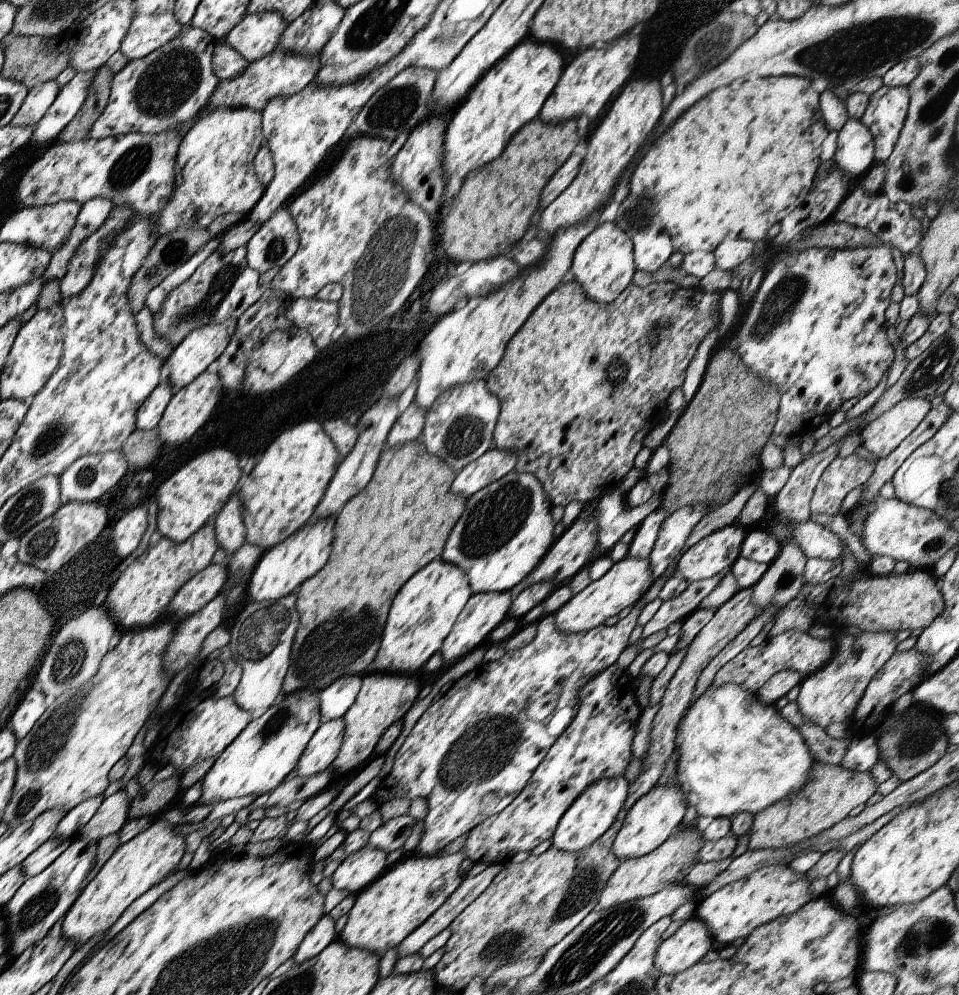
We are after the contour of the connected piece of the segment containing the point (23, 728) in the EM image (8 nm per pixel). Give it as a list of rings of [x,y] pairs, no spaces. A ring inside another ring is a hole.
[[[35,682],[33,688],[30,688],[28,694],[24,696],[24,700],[20,703],[10,721],[16,742],[20,742],[34,728],[34,724],[46,711],[48,702],[49,699],[42,694],[40,684]]]

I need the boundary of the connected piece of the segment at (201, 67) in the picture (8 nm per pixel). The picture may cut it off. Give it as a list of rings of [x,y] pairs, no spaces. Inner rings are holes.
[[[184,25],[180,36],[176,36],[162,48],[158,48],[145,58],[129,60],[128,64],[112,78],[108,105],[104,108],[100,118],[94,122],[94,126],[90,130],[90,138],[103,140],[108,136],[120,136],[120,134],[130,134],[130,132],[157,134],[168,128],[188,124],[194,116],[198,116],[200,112],[206,110],[210,96],[214,94],[214,90],[221,82],[213,68],[217,44],[218,40],[210,36],[208,32]]]

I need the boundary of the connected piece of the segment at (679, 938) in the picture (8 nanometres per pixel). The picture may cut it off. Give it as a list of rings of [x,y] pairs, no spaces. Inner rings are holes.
[[[696,916],[687,919],[670,938],[658,946],[654,958],[657,973],[668,976],[692,968],[703,961],[712,943],[711,935],[700,919]]]

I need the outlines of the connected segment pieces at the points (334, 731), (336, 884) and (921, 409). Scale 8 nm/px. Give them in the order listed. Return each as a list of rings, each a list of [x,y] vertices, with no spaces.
[[[344,718],[322,723],[308,742],[300,756],[296,772],[299,777],[308,778],[320,774],[332,765],[338,756],[344,739]]]
[[[364,846],[362,850],[350,854],[336,868],[332,878],[333,889],[346,890],[348,894],[360,894],[366,886],[376,882],[389,867],[387,854],[382,850]]]
[[[906,398],[861,430],[861,445],[878,459],[891,454],[931,410],[929,398]]]

